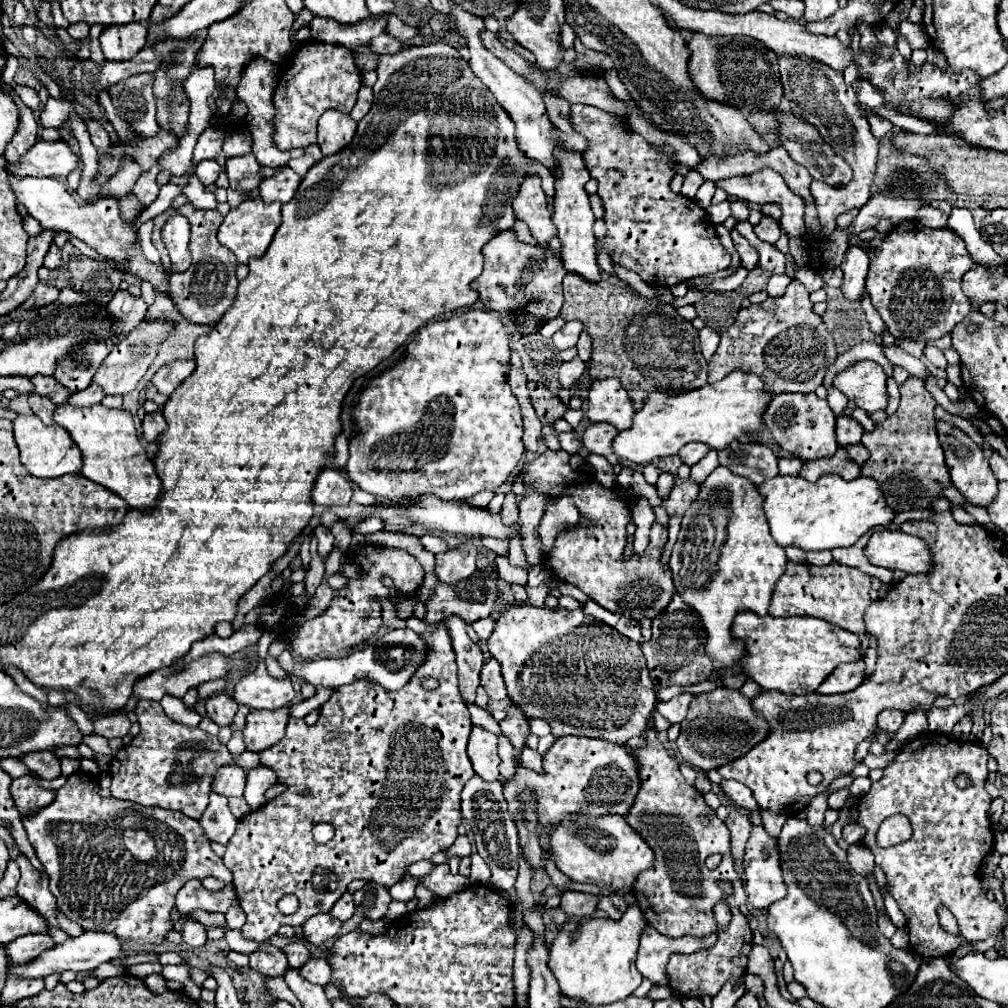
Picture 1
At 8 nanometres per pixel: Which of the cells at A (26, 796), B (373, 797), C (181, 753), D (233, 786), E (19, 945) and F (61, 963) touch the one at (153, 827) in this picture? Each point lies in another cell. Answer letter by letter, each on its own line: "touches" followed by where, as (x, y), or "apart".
A: touches (42, 806)
B: touches (228, 869)
C: touches (155, 805)
D: apart
E: apart
F: touches (104, 931)

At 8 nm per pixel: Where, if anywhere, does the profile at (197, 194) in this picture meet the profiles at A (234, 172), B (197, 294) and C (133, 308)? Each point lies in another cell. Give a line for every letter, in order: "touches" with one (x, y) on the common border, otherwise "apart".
A: apart
B: touches (198, 207)
C: apart

